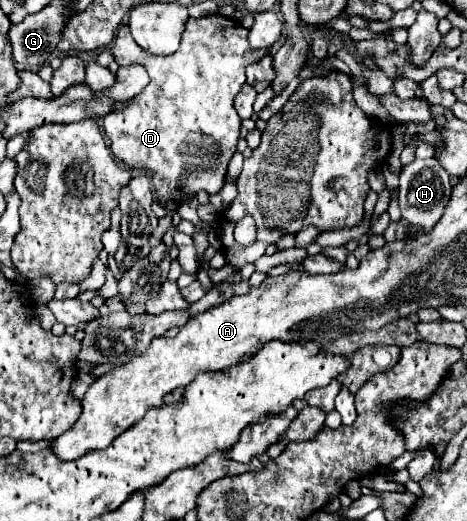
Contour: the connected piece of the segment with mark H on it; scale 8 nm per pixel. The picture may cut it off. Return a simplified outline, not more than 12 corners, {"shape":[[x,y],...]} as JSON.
{"shape":[[435,158],[399,176],[405,220],[433,230],[449,204],[449,174]]}

